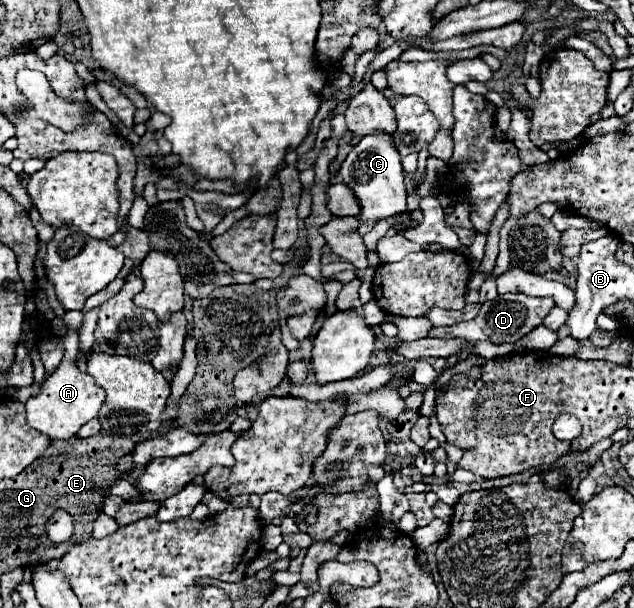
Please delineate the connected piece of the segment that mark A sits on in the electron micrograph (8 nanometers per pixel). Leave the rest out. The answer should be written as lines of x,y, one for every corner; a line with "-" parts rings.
68,330
68,334
64,336
64,348
66,352
64,352
60,366
50,376
46,376
40,392
26,400
28,426
46,434
52,440
72,438
80,430
82,424
98,416
98,410
106,396
104,390
92,382
92,376
80,372
76,366
76,354
78,354
78,332
76,330

